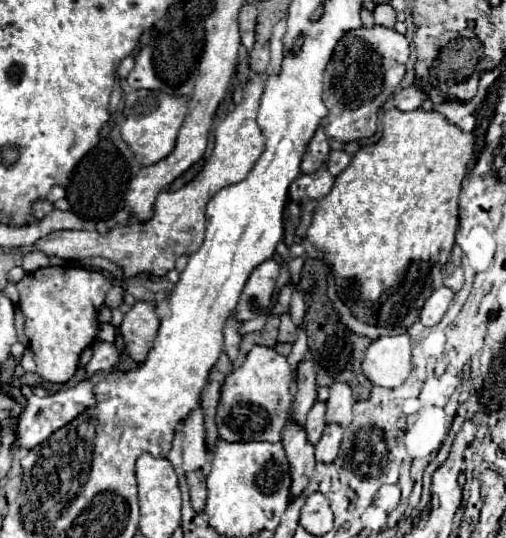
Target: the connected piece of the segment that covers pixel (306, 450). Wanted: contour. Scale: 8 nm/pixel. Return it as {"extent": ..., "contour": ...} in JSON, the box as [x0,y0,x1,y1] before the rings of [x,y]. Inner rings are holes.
{"extent":[281,422,315,500],"contour":[[[287,422],[283,428],[283,438],[281,444],[285,446],[285,454],[289,458],[289,470],[291,470],[291,500],[295,500],[307,486],[311,472],[315,468],[315,448],[309,444],[305,428]]]}

